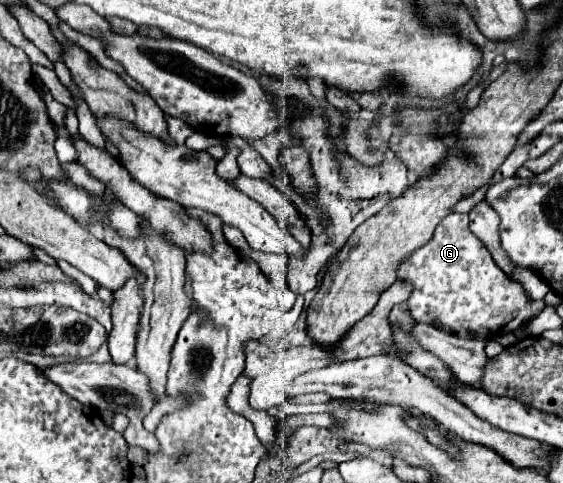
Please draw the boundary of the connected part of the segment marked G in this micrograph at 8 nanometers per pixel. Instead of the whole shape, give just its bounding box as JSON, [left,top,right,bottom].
[398,214,544,340]

